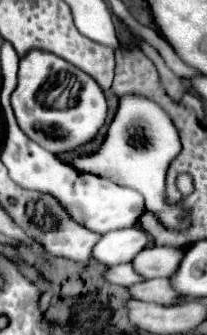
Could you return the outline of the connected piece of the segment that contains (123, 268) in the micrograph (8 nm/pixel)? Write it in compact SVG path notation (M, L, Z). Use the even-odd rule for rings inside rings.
M120 264L120 266L110 266L104 270L104 278L110 284L118 284L118 286L132 286L140 280L144 280L142 276L138 276L130 264Z

